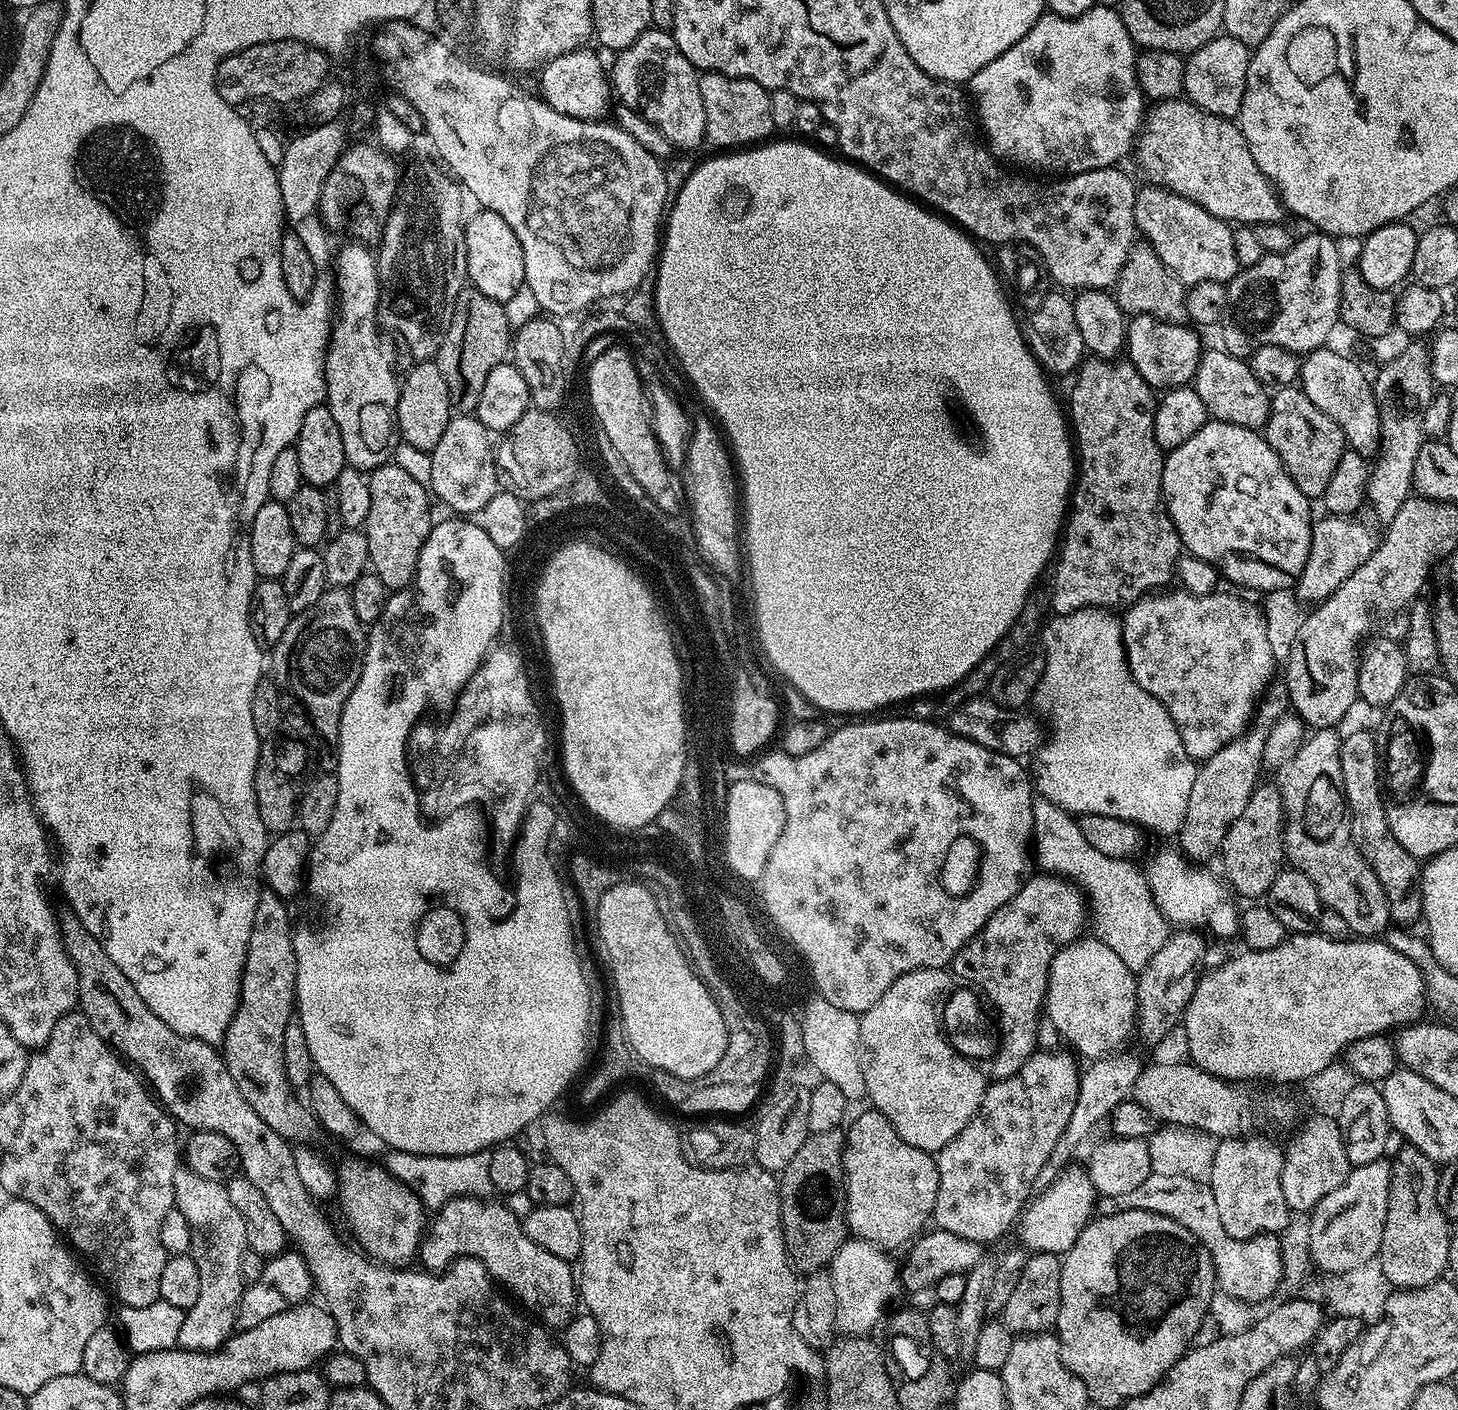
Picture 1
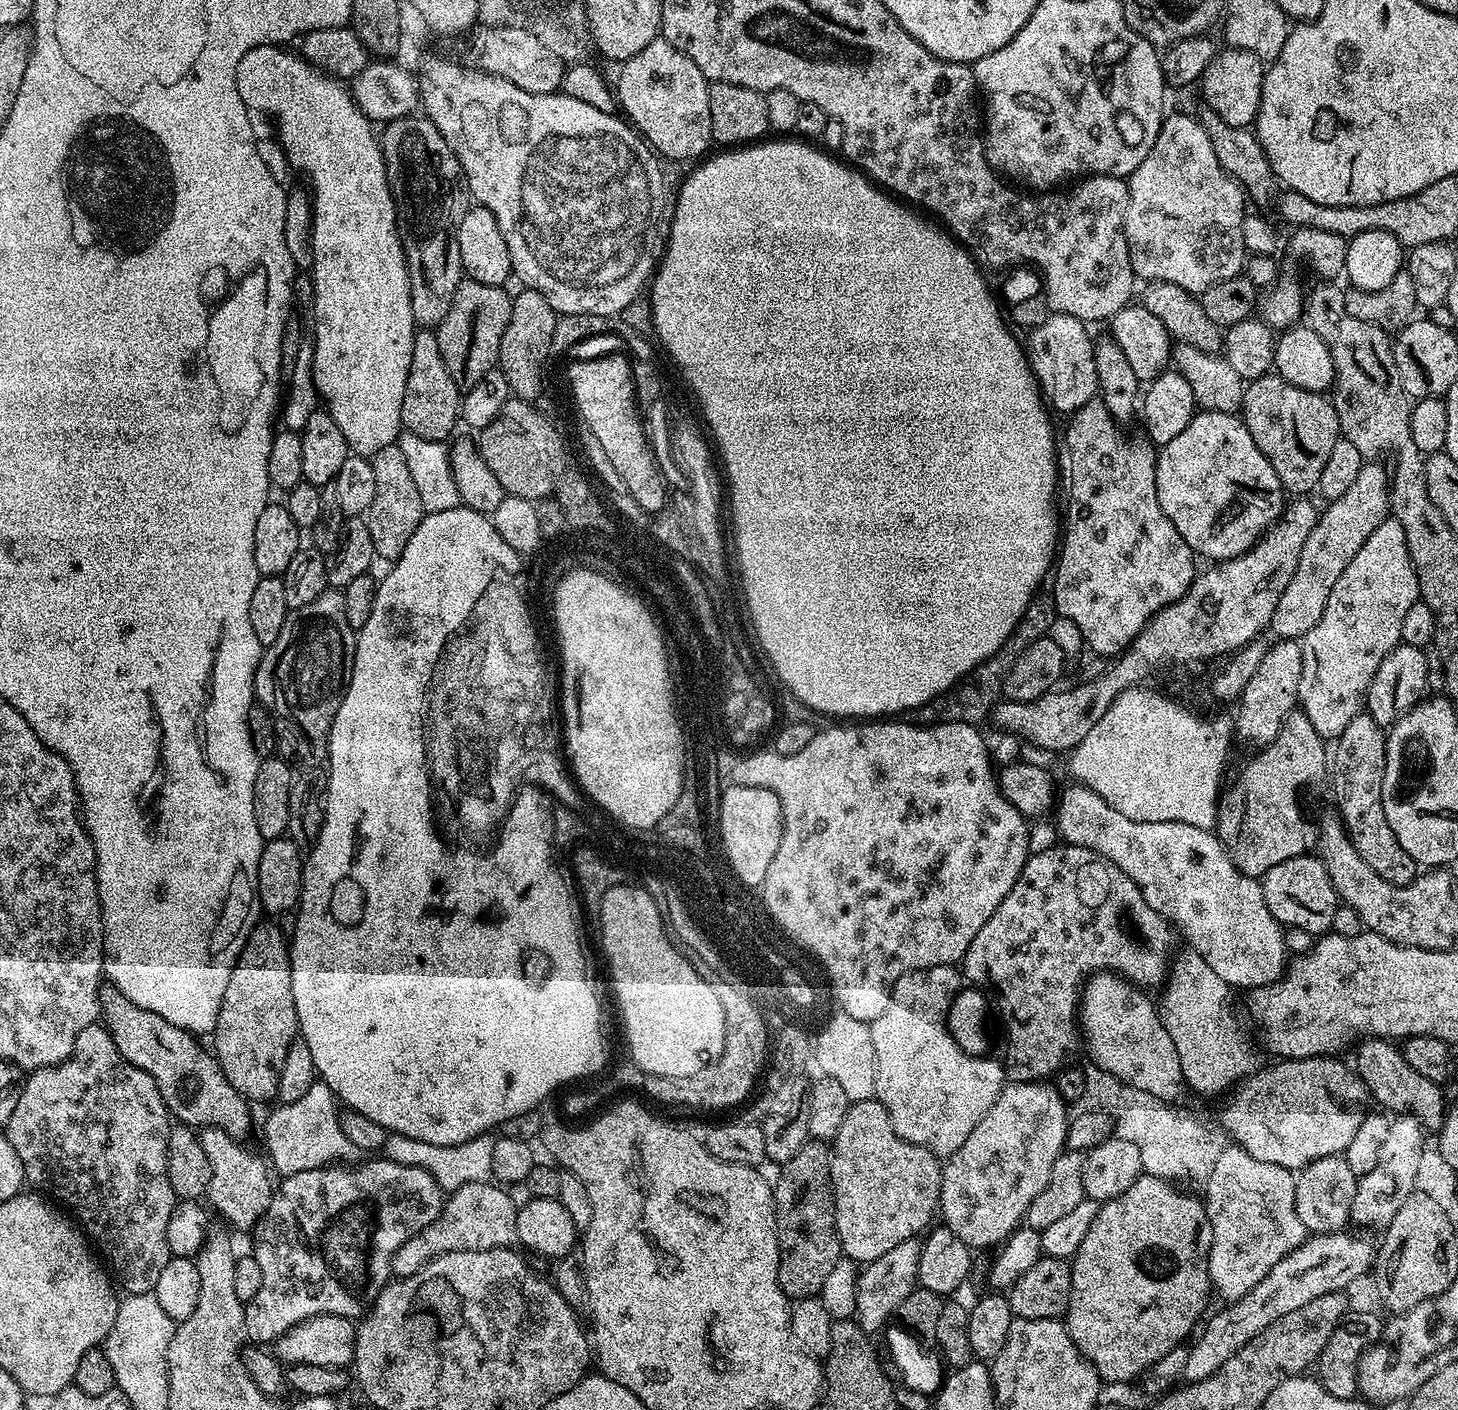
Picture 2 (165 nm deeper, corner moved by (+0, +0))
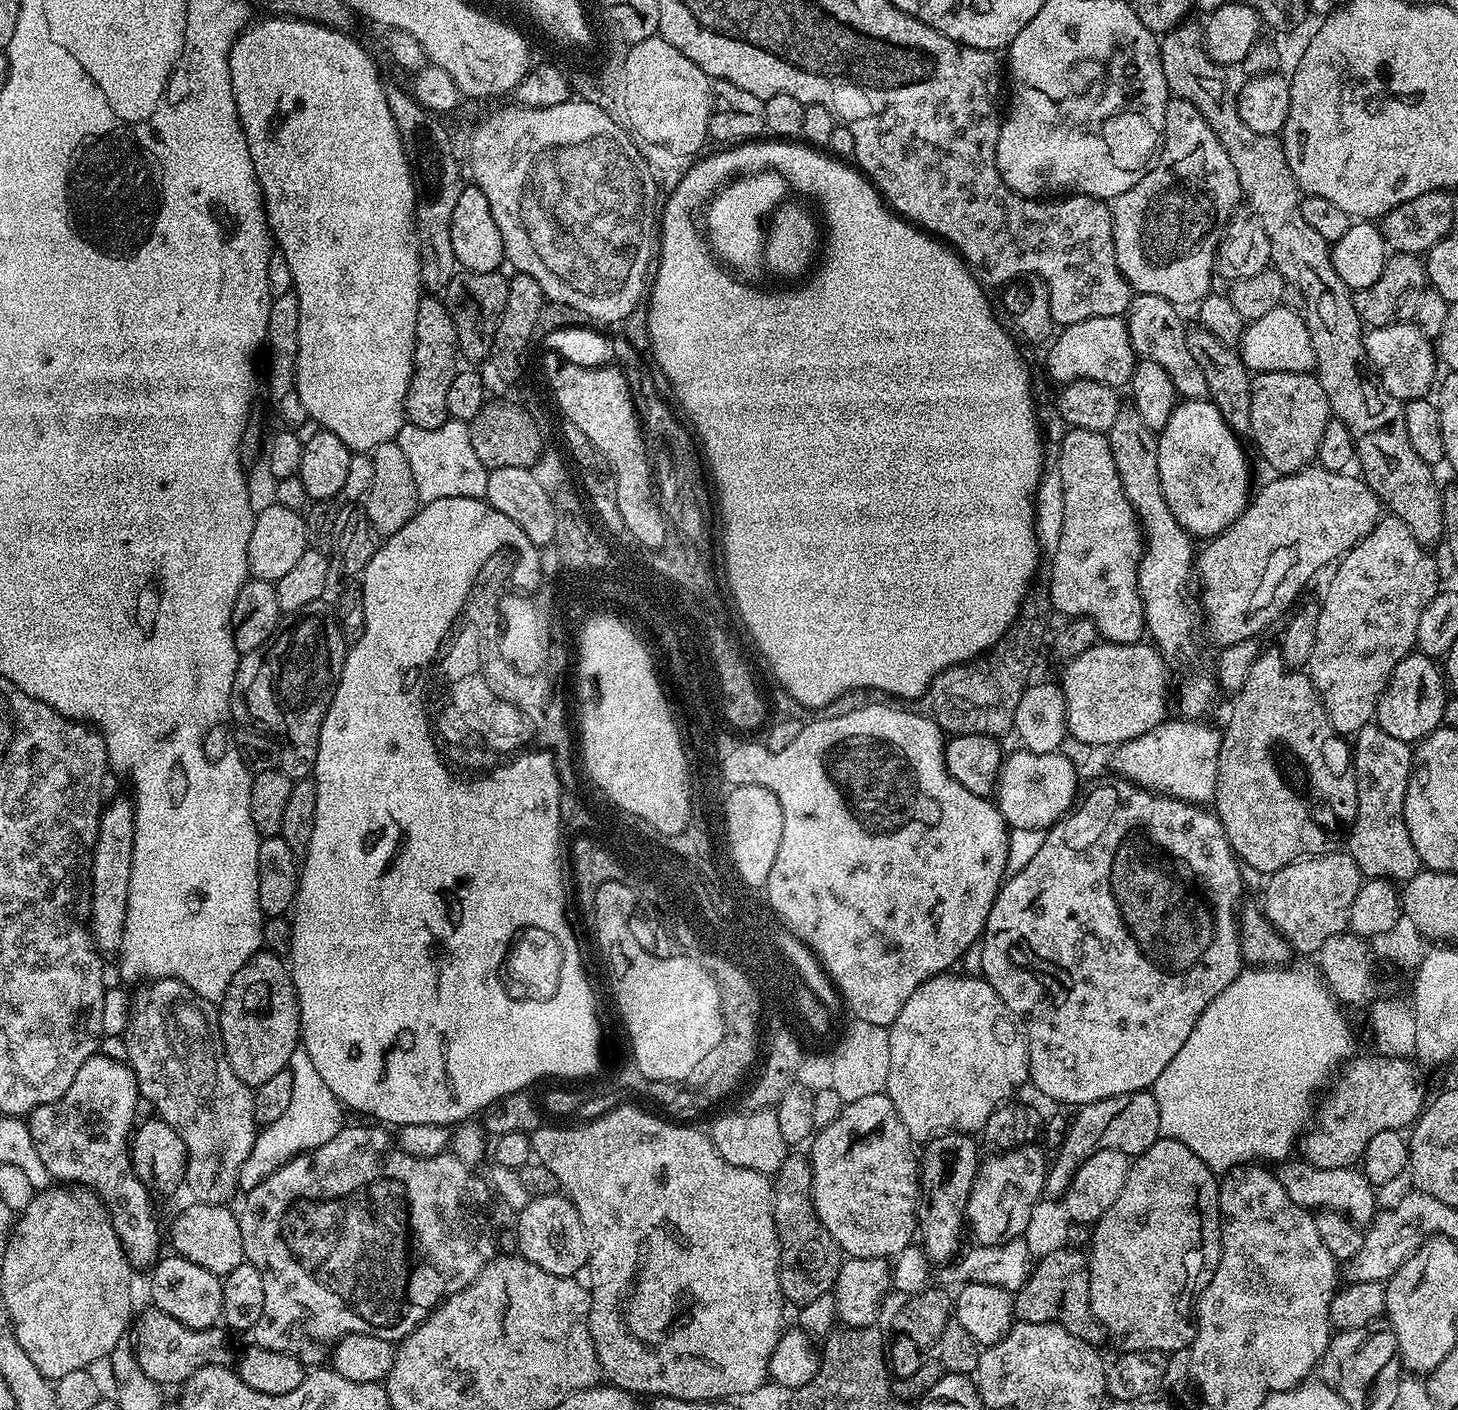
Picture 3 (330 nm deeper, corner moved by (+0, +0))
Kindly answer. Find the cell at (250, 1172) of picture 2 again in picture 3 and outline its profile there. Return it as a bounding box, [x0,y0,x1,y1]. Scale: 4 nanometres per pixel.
[123,978,258,1205]

